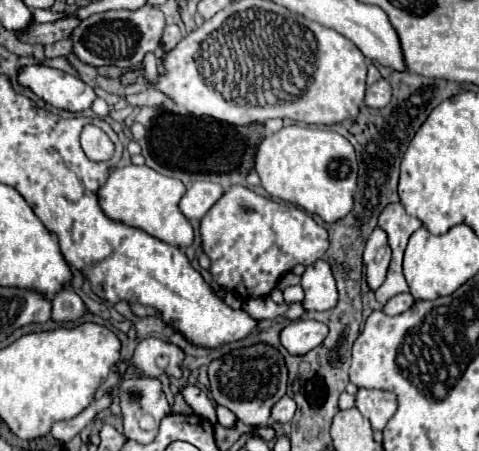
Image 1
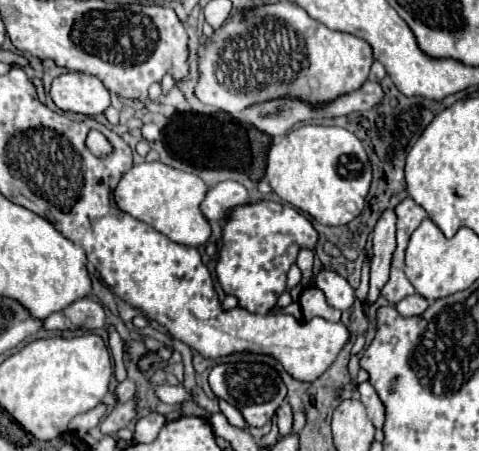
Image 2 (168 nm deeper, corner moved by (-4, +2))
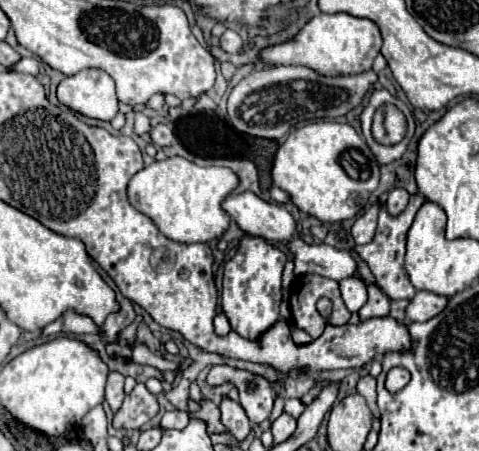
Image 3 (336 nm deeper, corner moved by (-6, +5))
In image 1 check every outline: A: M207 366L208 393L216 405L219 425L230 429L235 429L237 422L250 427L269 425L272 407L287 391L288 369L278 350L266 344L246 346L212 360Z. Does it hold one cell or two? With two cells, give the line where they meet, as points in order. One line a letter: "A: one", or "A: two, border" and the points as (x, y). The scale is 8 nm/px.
A: two, border (216, 405), (229, 408), (239, 421)

